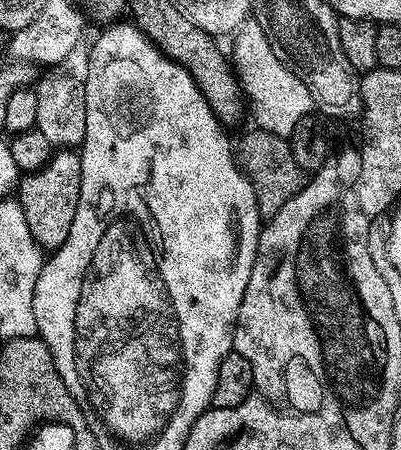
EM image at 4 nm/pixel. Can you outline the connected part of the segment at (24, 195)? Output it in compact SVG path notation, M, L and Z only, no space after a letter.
M72 148L57 149L40 170L25 173L19 179L18 201L26 216L26 224L32 239L45 251L54 252L66 244L66 236L70 236L70 224L74 224L74 212L78 212L81 180L80 155Z

